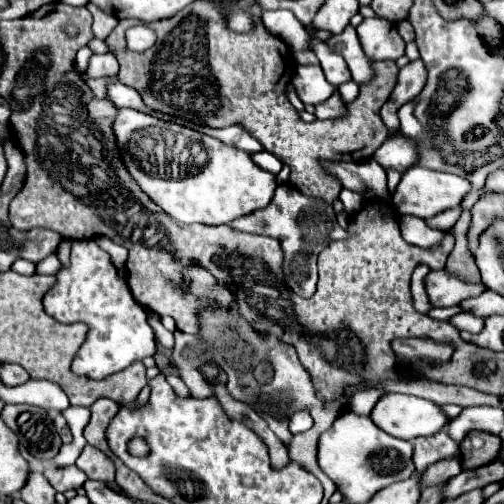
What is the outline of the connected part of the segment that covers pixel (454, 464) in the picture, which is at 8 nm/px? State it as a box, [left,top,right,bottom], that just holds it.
[422,452,462,488]

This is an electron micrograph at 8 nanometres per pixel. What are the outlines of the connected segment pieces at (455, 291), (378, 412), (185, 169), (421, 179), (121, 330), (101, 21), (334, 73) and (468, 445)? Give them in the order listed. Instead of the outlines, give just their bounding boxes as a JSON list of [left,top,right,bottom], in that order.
[[426,270,486,306],[370,392,450,440],[114,110,276,226],[392,164,470,218],[44,240,156,380],[88,2,118,40],[306,24,352,86],[460,432,502,468]]

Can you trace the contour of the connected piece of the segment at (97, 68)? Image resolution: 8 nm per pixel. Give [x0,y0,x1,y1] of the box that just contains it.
[88,54,118,78]

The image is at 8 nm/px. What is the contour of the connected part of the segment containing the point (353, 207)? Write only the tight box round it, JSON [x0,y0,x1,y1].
[339,188,364,214]

